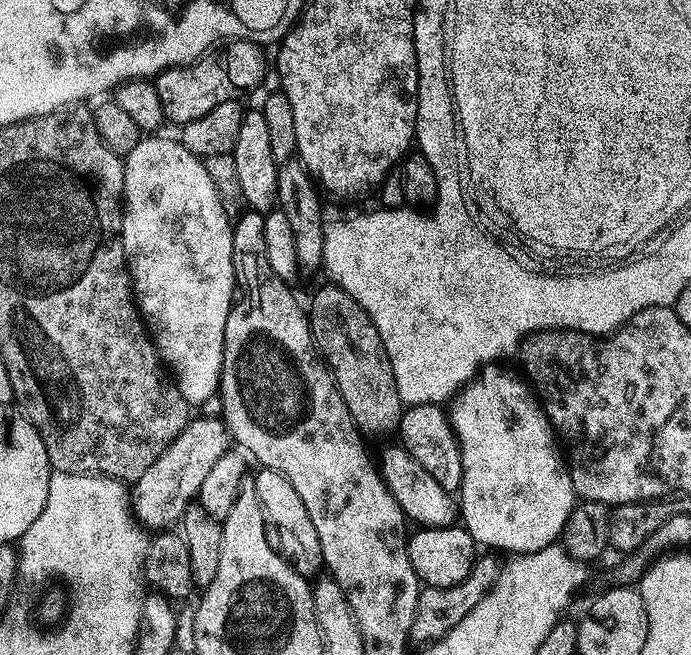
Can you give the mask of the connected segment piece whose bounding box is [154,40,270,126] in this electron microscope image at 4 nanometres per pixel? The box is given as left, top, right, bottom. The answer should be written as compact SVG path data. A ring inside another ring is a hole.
M234 40L225 43L219 50L209 51L191 64L161 72L154 83L165 121L172 123L173 120L176 126L189 124L194 122L194 118L202 118L206 110L214 110L214 106L227 100L240 100L243 92L254 91L263 82L264 71L270 68L269 61L268 64L264 61L264 52L265 49L253 40Z

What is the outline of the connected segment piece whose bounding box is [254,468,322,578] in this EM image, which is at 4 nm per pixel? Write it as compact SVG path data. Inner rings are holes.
M260 468L257 473L254 476L254 490L258 490L258 502L264 511L265 521L274 529L274 540L279 551L301 576L311 577L311 572L322 564L320 543L318 530L314 522L310 522L310 514L306 514L306 506L302 506L298 490L294 490L294 486L290 486L290 482L278 470Z

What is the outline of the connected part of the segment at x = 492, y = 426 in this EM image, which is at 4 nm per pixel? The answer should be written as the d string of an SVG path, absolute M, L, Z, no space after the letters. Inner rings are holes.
M485 367L455 397L456 405L450 408L452 429L460 440L464 463L462 524L477 545L484 547L485 544L488 547L485 549L499 550L501 553L512 552L508 554L537 552L553 547L561 539L572 509L578 503L578 497L557 433L533 389L519 375L511 376L500 368L503 367Z

